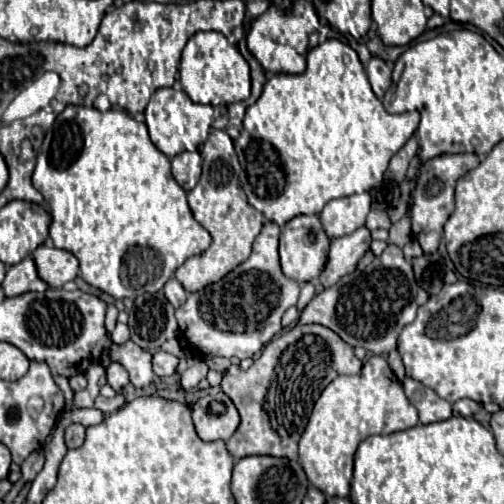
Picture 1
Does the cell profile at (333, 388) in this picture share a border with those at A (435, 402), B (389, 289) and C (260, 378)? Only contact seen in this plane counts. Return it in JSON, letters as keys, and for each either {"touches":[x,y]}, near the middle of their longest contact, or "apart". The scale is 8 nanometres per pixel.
{"A":{"touches":[410,401]},"B":{"touches":[378,354]},"C":{"touches":[317,399]}}

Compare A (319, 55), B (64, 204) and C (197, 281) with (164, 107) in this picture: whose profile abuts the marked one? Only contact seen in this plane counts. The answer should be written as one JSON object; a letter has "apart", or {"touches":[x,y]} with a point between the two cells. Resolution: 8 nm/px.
{"A":"apart","B":{"touches":[153,143]},"C":{"touches":[207,137]}}

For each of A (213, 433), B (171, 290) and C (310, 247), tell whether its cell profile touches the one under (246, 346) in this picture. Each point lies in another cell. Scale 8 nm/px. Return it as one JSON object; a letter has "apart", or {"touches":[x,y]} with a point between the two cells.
{"A":"apart","B":{"touches":[183,303]},"C":{"touches":[280,263]}}

